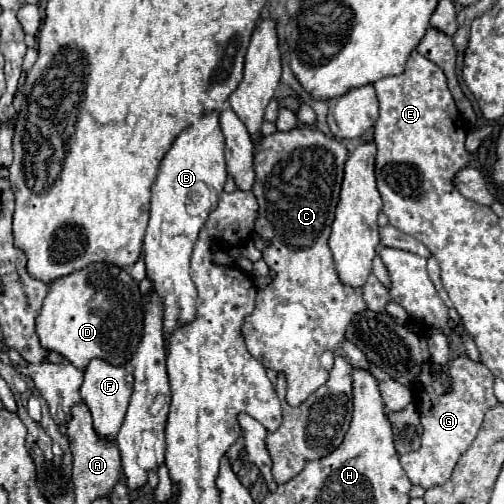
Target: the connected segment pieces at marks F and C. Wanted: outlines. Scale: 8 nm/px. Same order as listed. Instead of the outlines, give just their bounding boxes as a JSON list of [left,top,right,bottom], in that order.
[[81,359,133,441],[243,127,367,407]]

